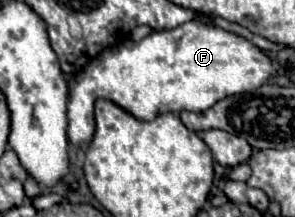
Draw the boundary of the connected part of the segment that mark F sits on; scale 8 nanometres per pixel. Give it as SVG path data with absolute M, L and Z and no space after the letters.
M199 20L153 32L139 42L125 40L103 50L69 80L67 136L75 146L93 138L93 104L97 98L107 98L143 121L167 112L203 112L231 94L257 90L269 82L275 66L277 62L247 38Z

